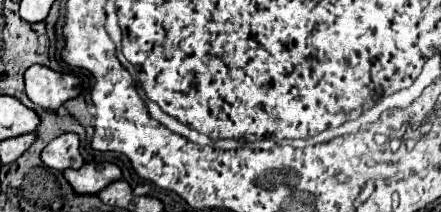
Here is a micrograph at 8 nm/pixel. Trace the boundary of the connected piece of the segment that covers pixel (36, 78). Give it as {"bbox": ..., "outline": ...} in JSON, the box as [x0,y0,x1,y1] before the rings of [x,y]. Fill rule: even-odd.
{"bbox":[24,65,82,111],"outline":[[[32,65],[24,73],[24,93],[34,105],[56,111],[68,99],[74,99],[82,91],[82,81],[70,73],[56,73],[44,65]]]}

